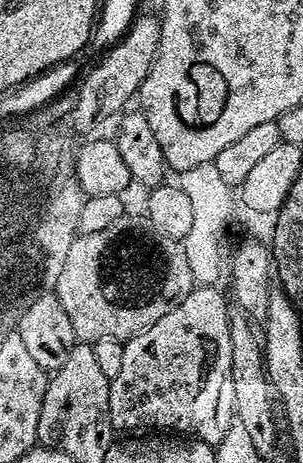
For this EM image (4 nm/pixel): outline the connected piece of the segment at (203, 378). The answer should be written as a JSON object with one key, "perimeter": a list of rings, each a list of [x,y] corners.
{"perimeter":[[[198,286],[194,291],[188,294],[188,298],[184,298],[184,302],[180,302],[180,306],[176,306],[168,314],[164,314],[164,318],[160,318],[160,322],[156,322],[152,326],[148,326],[137,336],[130,337],[124,343],[124,359],[120,365],[120,374],[116,374],[116,378],[110,381],[110,397],[108,398],[108,406],[110,407],[110,427],[122,431],[126,434],[129,428],[150,428],[146,430],[162,430],[158,428],[171,428],[174,434],[185,434],[190,438],[203,440],[205,444],[216,446],[219,441],[224,438],[224,434],[230,429],[230,425],[235,423],[234,414],[234,391],[232,390],[232,340],[230,338],[230,317],[231,313],[226,312],[226,302],[221,294],[217,292],[213,286]]]}

